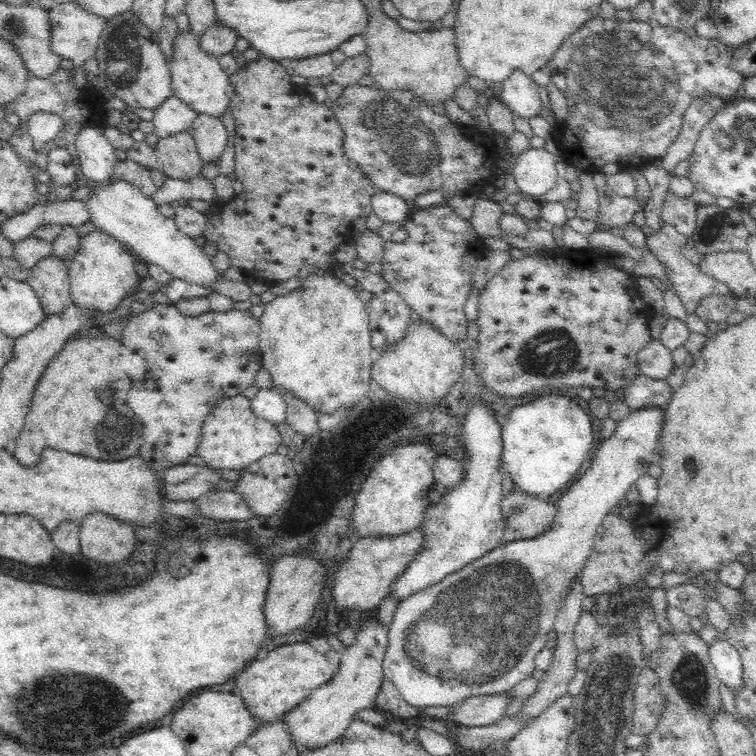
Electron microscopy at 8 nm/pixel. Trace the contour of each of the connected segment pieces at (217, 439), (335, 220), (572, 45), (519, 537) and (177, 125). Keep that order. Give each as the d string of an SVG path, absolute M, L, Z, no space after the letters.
M243 394L219 400L204 418L201 429L202 438L196 455L200 455L203 464L212 469L240 470L268 454L276 453L281 444L276 425L256 417L252 411L251 400Z
M266 57L246 61L246 64L234 74L229 76L230 82L235 90L235 95L231 98L232 116L235 123L235 175L237 180L243 184L243 190L236 193L231 199L225 202L218 202L218 208L215 211L207 211L207 227L204 230L204 238L207 243L216 244L216 248L224 254L228 255L231 266L238 266L244 272L250 270L254 272L256 278L264 278L264 280L273 280L273 282L282 282L297 276L298 271L304 265L312 265L318 270L328 270L330 263L334 262L334 252L342 243L350 244L354 239L353 223L358 216L368 216L372 212L371 198L376 193L376 187L372 180L362 172L360 166L354 161L346 157L342 144L344 144L344 131L338 123L336 116L333 114L332 108L325 103L315 102L310 94L303 87L297 86L290 81L290 76L286 69L283 69L278 61Z
M594 17L585 21L585 23L574 33L571 34L553 54L548 62L550 69L550 78L555 82L556 86L567 99L568 118L563 123L557 124L553 128L553 138L550 147L555 150L558 155L577 170L594 173L599 171L604 164L614 162L621 168L631 168L631 166L640 166L642 162L650 160L658 162L668 150L668 147L677 139L683 128L683 117L688 110L688 105L695 99L709 94L718 95L724 98L733 98L741 94L743 80L745 75L736 72L731 66L731 49L728 48L719 39L704 38L698 35L687 36L684 31L662 26L656 19L652 18L646 22L629 21L623 22L615 17L602 18Z
M515 490L505 494L501 502L503 540L523 541L542 534L551 524L557 508L553 502L534 500L536 496Z
M172 94L153 110L153 126L159 138L186 131L192 126L197 113L191 106Z

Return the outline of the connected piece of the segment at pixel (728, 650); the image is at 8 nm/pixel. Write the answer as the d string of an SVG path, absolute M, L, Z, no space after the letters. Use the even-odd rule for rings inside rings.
M720 635L715 643L708 647L708 654L719 681L731 692L743 686L743 670L741 656L736 647L728 643L728 639Z

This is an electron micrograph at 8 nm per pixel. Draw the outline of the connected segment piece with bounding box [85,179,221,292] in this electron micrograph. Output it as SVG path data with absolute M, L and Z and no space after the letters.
M113 179L108 183L103 183L102 186L96 186L93 193L85 200L85 207L89 211L89 221L94 224L96 229L108 233L112 238L126 245L130 252L138 257L140 261L164 268L172 275L172 278L204 285L204 287L212 289L212 292L214 292L213 282L221 273L214 268L214 265L211 263L211 257L202 251L202 247L194 243L191 236L178 230L173 218L166 217L160 213L158 205L152 197L142 193L132 183L128 183L124 179Z

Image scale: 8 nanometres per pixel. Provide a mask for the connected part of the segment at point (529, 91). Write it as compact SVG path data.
M520 69L503 80L500 88L500 101L514 111L518 117L531 119L541 112L541 101L538 96L538 83Z

